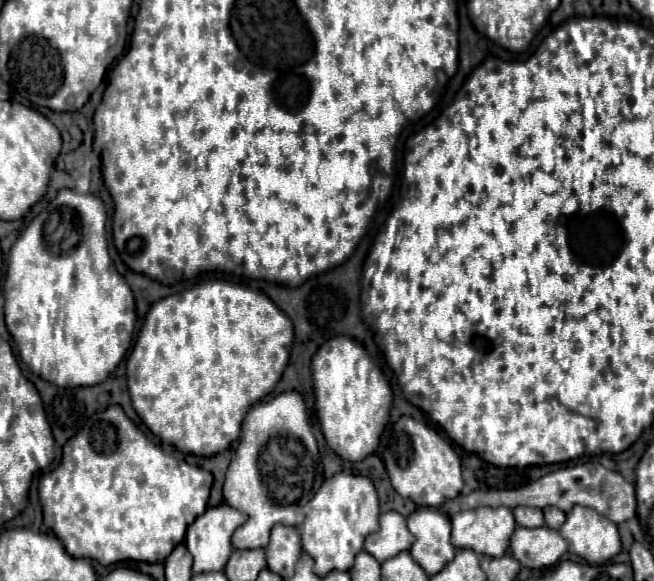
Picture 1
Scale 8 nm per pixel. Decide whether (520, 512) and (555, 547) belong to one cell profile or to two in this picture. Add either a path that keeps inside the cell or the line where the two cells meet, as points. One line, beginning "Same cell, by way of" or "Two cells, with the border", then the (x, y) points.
Two cells, with the border (517, 525), (525, 526), (526, 528), (537, 528), (545, 525)

